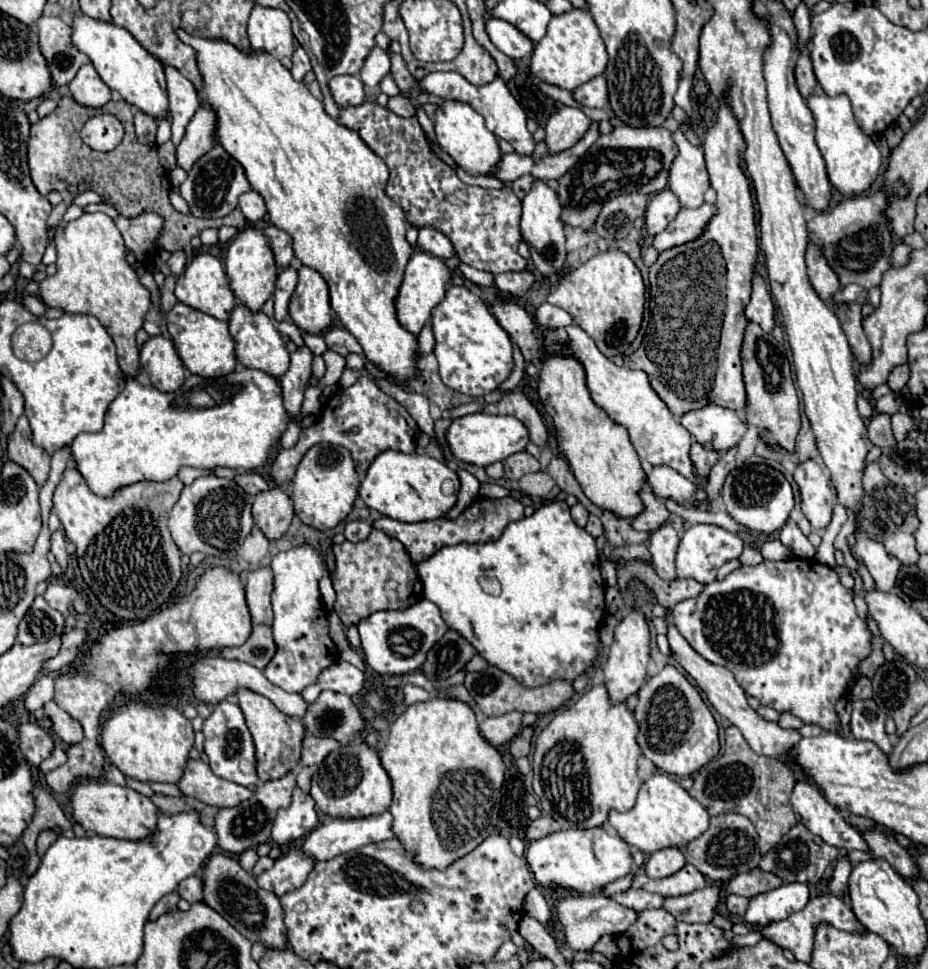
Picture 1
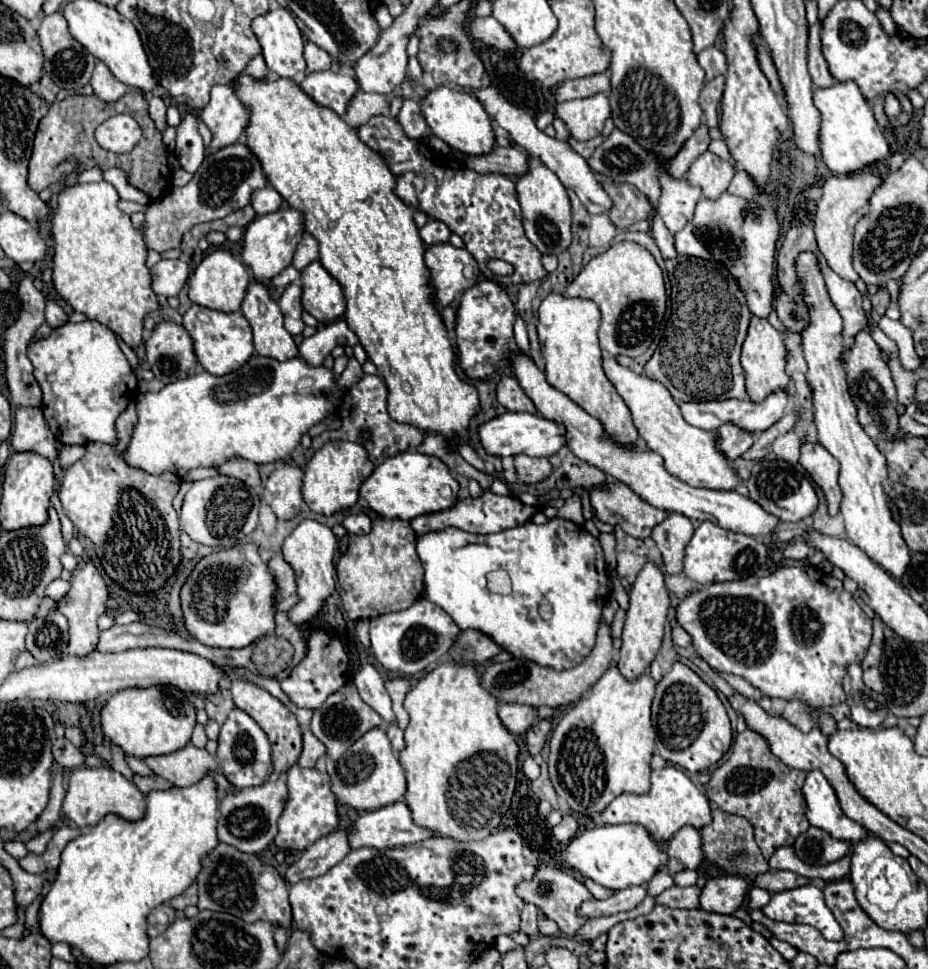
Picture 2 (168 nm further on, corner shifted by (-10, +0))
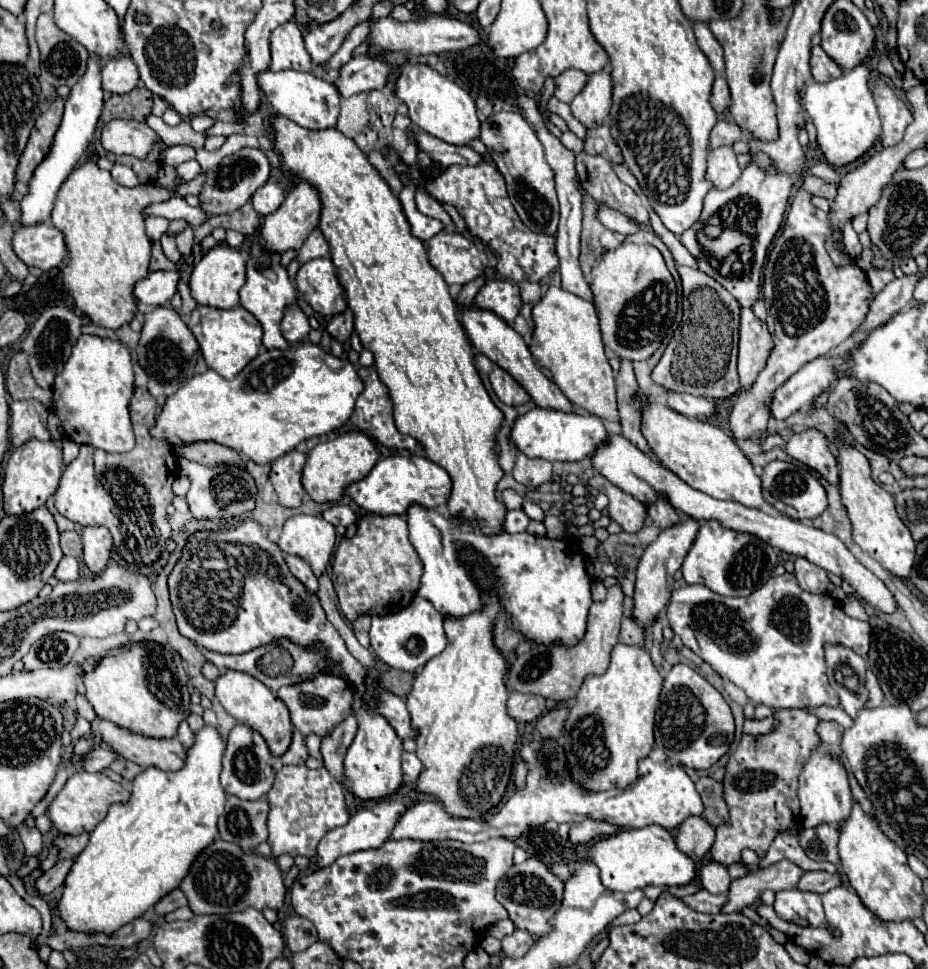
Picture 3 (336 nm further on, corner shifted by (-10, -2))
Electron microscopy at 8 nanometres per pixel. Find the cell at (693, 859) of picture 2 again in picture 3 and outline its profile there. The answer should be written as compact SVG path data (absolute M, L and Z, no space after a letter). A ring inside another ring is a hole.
M689 816L677 830L677 848L687 854L693 862L699 862L711 848L715 840L715 830L697 816Z

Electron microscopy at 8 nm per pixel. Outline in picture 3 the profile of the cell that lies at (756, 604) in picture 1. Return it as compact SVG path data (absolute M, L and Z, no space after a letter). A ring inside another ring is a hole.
M789 572L769 578L747 598L721 596L701 584L677 588L667 604L667 616L685 646L745 690L753 704L771 708L839 706L839 696L827 680L825 646L839 644L867 658L871 644L869 622L847 616L829 594L801 590Z

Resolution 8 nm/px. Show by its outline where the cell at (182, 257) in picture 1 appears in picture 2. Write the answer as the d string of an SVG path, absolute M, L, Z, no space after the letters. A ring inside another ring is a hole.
M161 260L151 268L151 288L157 296L177 296L183 288L183 284L189 278L189 266L187 262L179 260Z

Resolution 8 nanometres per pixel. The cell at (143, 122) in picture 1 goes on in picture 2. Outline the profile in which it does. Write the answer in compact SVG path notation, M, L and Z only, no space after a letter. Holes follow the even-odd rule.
M151 96L149 100L149 114L151 114L151 120L157 124L157 128L163 132L165 126L167 126L167 120L165 120L165 112L167 112L167 104L161 96Z

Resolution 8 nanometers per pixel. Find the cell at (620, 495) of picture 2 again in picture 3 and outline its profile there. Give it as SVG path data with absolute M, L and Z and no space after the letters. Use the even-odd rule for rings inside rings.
M595 474L589 482L589 486L597 488L609 498L609 518L615 520L625 532L639 532L645 526L647 508L633 496L625 494L617 486L613 486L605 476Z

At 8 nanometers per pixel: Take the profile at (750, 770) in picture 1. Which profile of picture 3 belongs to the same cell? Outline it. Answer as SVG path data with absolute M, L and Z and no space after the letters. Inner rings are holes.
M779 708L773 716L775 730L761 736L743 734L737 750L729 756L725 766L723 798L729 806L731 820L727 826L717 828L717 836L711 846L713 860L723 866L739 862L743 848L751 848L763 858L777 834L797 834L797 776L813 750L819 746L819 736L815 732L819 718L803 708Z

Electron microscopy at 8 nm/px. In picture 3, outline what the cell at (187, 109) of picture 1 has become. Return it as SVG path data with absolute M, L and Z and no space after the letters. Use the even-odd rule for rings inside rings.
M179 144L179 146L173 146L173 148L167 148L165 154L163 154L163 162L177 168L179 164L187 162L187 160L193 160L195 158L195 148L187 146L187 144Z

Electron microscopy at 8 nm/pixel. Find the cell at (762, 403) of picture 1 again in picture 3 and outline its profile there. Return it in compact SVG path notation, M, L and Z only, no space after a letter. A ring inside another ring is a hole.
M751 308L741 310L739 334L739 378L741 388L749 390L757 374L767 364L767 358L773 350L773 336L769 334L767 324L761 322Z

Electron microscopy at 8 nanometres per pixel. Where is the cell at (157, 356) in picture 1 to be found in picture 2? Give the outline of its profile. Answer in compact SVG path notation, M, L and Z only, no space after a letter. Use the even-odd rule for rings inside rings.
M161 320L145 340L147 366L163 384L195 374L197 356L189 332L171 320Z

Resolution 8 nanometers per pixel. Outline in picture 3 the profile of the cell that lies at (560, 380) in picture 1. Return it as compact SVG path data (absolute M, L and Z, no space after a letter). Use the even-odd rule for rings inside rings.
M551 286L541 302L533 308L533 344L531 354L541 366L549 368L553 382L559 390L579 408L609 422L619 422L617 398L615 398L615 376L603 350L599 320L595 306L563 288Z

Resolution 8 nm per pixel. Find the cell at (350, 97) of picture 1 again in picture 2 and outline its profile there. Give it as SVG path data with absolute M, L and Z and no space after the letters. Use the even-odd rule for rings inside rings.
M351 65L341 66L338 72L323 70L323 72L309 72L299 82L299 88L311 96L319 106L331 108L339 116L345 114L345 108L351 96L357 92L355 71Z

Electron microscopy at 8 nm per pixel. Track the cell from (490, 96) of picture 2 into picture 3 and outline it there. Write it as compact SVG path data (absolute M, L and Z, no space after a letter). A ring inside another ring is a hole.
M603 202L597 204L597 218L599 218L599 222L601 222L605 228L609 228L609 230L613 230L613 232L635 234L635 232L639 230L639 226L637 226L633 220L629 220L625 214L621 214L621 212L609 208L609 206L603 204Z

